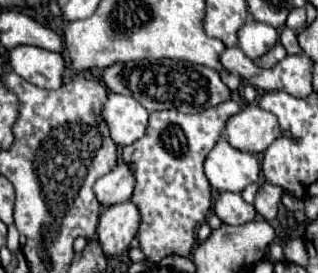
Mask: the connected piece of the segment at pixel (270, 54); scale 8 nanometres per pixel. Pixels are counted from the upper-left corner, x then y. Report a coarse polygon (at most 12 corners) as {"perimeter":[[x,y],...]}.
{"perimeter":[[278,41],[270,51],[256,57],[258,67],[276,65],[286,57],[282,43]]}

